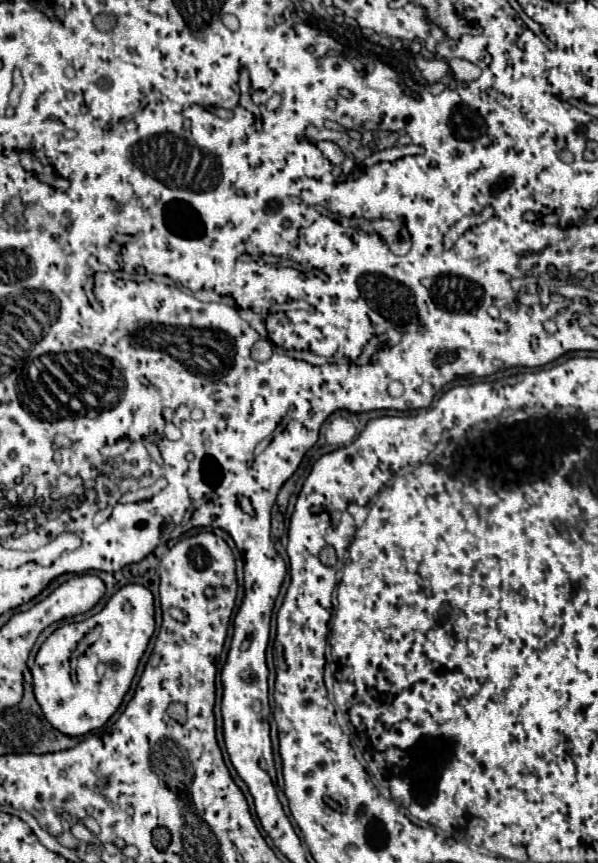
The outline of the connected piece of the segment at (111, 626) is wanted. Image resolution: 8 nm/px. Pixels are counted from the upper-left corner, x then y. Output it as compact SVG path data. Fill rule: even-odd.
M127 584L121 590L118 590L107 602L105 608L95 614L95 618L87 618L79 624L65 624L57 628L39 648L37 658L35 658L35 672L33 677L33 692L47 722L59 730L65 736L83 736L89 734L97 728L101 728L121 706L123 696L127 694L131 680L137 672L139 660L146 651L149 638L155 631L155 608L154 597L145 586L141 584ZM77 646L83 646L83 654L77 658L77 664L73 664L73 652ZM97 666L105 666L105 674L99 678L97 676Z

